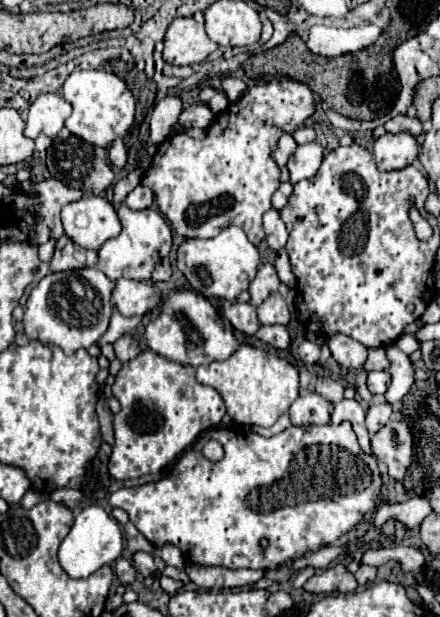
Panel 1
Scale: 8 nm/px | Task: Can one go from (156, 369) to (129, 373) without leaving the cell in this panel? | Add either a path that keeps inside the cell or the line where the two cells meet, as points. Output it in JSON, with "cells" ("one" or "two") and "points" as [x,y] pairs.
{"cells":"one","points":[[145,376]]}

